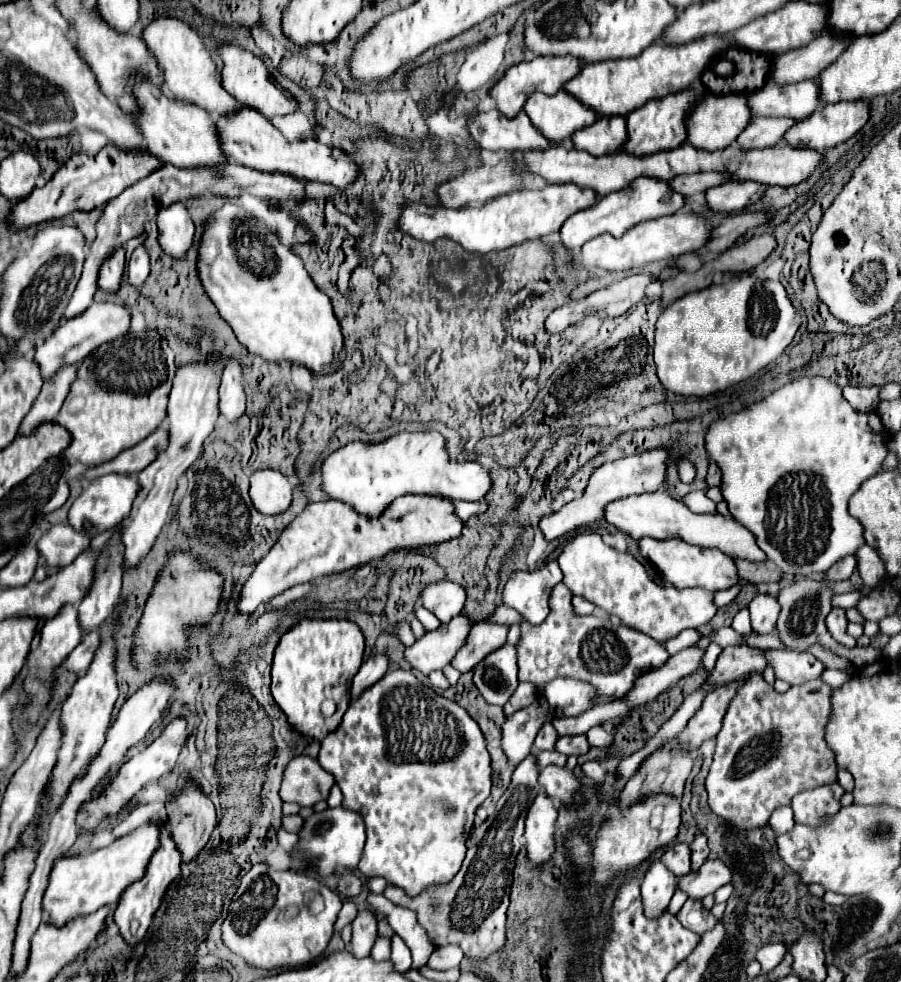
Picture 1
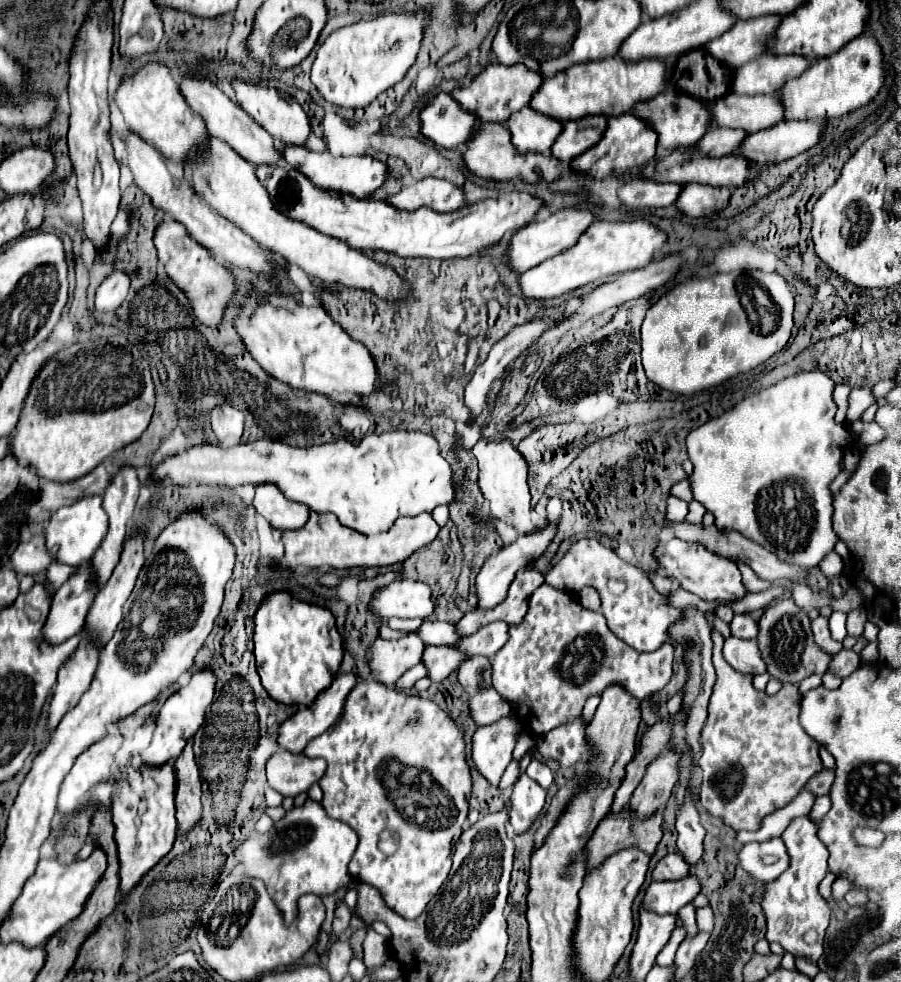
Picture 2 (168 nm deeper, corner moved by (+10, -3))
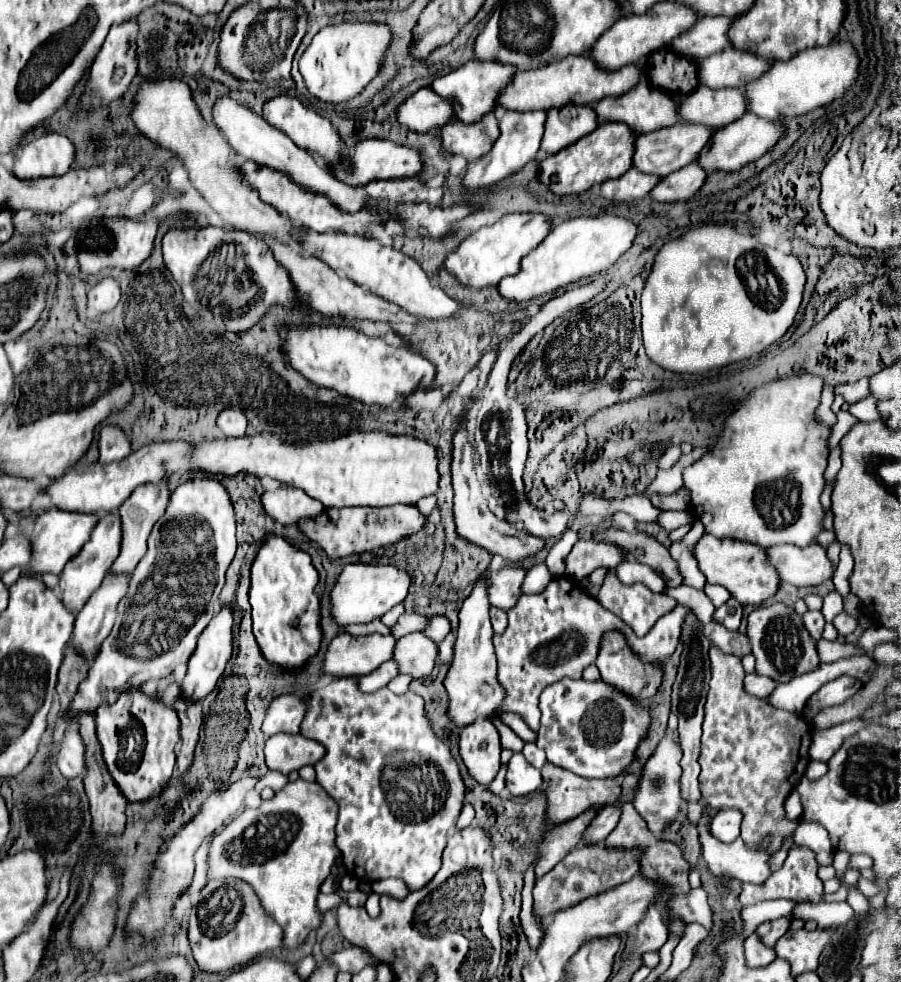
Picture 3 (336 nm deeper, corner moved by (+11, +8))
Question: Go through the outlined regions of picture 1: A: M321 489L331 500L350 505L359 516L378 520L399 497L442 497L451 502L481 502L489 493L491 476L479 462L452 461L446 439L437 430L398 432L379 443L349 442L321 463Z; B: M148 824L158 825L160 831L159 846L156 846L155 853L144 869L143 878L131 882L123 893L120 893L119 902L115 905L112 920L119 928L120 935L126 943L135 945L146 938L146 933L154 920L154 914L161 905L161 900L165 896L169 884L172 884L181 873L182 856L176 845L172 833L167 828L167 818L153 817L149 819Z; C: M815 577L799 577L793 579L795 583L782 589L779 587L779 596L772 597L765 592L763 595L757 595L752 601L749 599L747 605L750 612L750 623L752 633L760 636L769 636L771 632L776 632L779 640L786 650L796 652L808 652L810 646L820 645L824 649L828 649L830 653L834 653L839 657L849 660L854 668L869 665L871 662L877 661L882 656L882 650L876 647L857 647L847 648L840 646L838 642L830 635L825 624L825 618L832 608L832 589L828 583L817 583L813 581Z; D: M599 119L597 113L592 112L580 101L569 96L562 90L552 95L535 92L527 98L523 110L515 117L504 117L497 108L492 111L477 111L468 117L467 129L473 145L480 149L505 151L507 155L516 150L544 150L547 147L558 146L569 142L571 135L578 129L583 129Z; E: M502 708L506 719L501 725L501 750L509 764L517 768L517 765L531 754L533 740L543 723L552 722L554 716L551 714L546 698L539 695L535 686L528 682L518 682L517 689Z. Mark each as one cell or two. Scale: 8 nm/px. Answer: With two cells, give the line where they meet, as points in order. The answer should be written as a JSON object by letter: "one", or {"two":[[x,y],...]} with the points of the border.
{"A":"one","B":"one","C":{"two":[[777,598],[779,612],[775,621],[776,631]]},"D":{"two":[[523,109],[532,126],[552,145]]},"E":{"two":[[539,695],[532,702],[515,710],[506,717]]}}

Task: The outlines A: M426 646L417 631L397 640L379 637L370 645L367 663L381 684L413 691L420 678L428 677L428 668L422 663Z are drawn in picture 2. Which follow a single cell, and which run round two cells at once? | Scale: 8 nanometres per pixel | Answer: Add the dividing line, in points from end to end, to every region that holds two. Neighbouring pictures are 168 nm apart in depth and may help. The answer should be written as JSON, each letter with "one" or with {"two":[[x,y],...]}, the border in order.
{"A":{"two":[[422,663],[410,667],[395,682],[395,685]]}}

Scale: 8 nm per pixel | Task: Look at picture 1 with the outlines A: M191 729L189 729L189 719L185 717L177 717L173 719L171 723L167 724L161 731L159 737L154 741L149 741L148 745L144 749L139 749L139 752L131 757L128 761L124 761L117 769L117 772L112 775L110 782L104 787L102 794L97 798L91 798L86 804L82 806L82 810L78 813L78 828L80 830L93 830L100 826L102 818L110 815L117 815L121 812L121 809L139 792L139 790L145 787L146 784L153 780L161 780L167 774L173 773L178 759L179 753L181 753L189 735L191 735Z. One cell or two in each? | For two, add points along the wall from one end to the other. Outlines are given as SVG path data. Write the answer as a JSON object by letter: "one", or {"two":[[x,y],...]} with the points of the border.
{"A":"one"}

